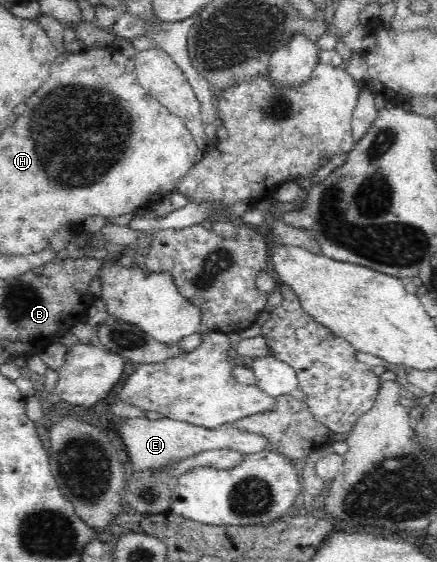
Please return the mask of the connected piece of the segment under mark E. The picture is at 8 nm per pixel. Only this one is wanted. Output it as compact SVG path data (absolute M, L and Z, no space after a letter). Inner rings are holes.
M141 417L124 419L114 428L119 434L120 442L125 445L134 472L141 472L145 469L157 472L164 466L175 464L189 455L209 449L232 449L244 454L255 454L269 449L268 439L264 436L239 430L233 424L224 424L214 429L208 429L170 418L150 420Z

